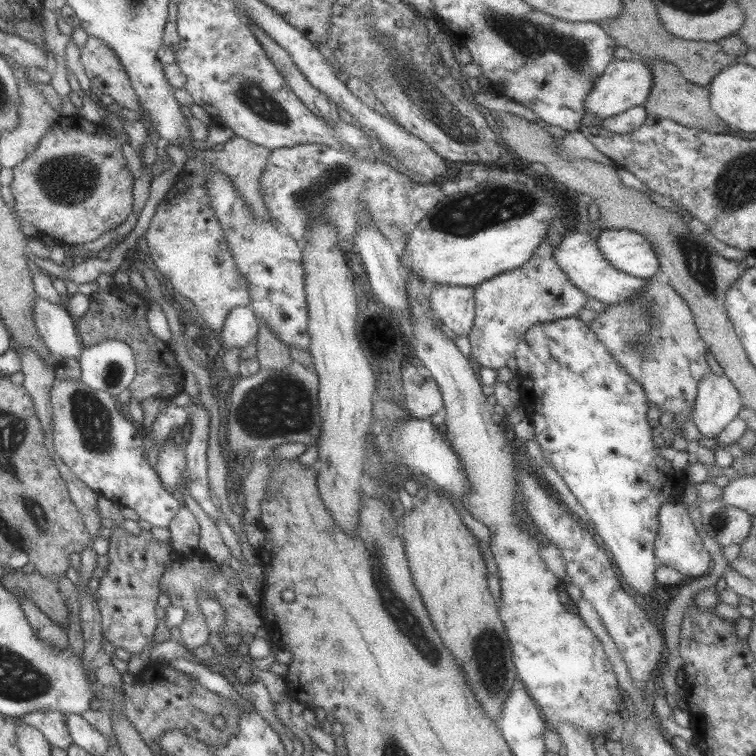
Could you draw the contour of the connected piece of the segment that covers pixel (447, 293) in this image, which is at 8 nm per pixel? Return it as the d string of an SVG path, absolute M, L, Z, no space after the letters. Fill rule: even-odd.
M435 284L429 296L432 315L456 335L467 336L474 327L475 287Z

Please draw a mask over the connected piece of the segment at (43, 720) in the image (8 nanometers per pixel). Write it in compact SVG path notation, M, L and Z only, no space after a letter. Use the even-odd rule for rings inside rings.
M56 710L34 711L21 716L26 724L37 728L50 744L67 749L72 743L63 712Z

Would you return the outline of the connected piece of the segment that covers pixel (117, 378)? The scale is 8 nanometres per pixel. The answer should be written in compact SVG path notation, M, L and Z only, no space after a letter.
M107 339L83 348L80 356L80 381L95 392L118 398L136 377L136 357L128 344Z

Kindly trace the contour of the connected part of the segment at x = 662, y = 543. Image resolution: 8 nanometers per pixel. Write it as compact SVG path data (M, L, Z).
M680 499L667 502L660 507L659 513L659 531L654 538L654 555L658 562L678 570L684 576L700 577L710 571L710 553L704 547L704 543L688 515L688 509Z

